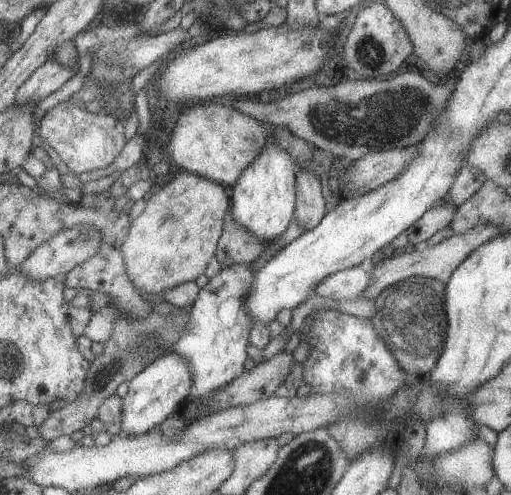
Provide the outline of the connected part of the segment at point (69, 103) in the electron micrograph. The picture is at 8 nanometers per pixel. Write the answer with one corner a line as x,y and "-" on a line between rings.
69,98
60,102
39,120
38,138
40,143
53,149
73,174
107,167
119,155
125,145
124,121
103,113
90,113
83,108
79,99

